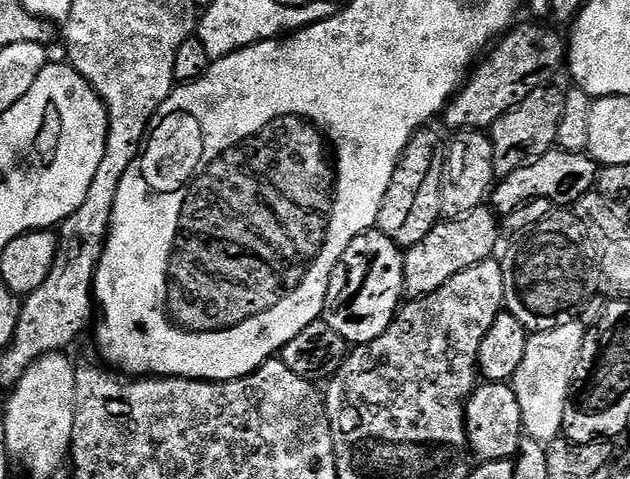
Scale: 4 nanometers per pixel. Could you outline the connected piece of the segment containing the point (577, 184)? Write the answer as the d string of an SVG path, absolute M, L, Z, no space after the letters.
M555 147L543 157L537 157L524 167L512 171L507 177L501 178L493 186L488 201L495 214L502 219L520 206L536 199L549 201L554 207L558 205L570 207L595 188L599 168L598 162L590 156L589 152L565 153L562 149Z

